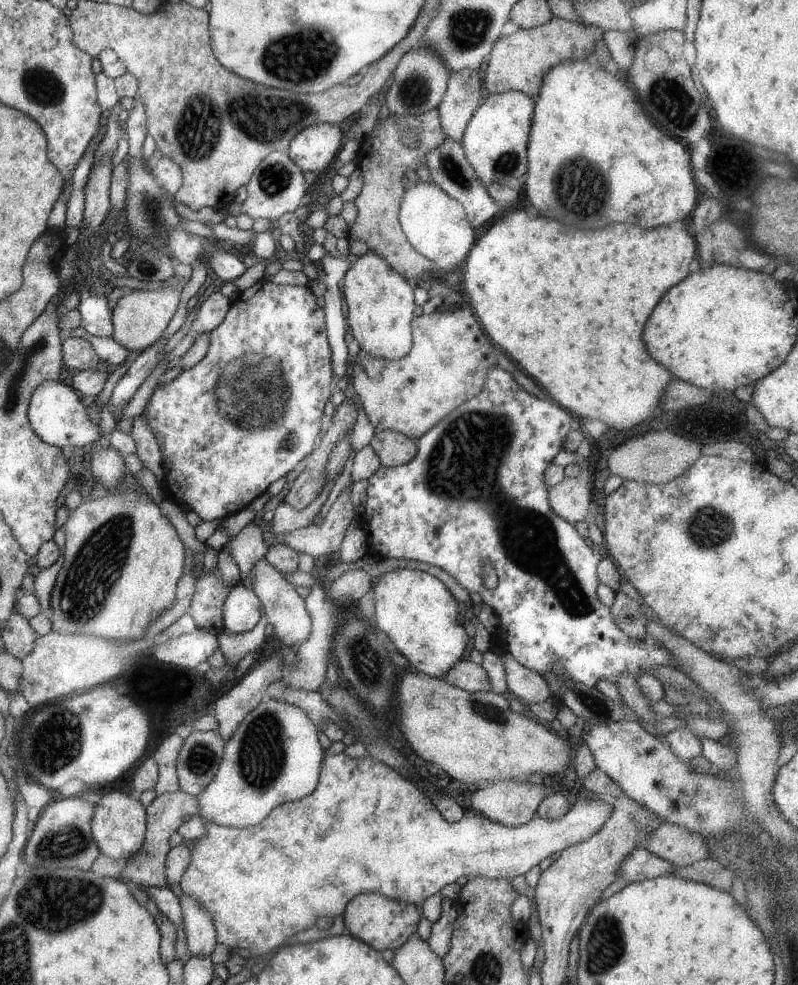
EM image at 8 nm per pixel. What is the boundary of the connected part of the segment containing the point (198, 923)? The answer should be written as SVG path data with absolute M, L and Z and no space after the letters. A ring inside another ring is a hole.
M181 894L178 901L183 914L182 926L185 931L188 956L197 956L197 958L210 956L217 938L211 916L191 896Z

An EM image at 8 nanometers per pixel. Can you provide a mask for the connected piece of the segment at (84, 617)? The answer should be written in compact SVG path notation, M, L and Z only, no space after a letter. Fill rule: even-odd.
M141 489L97 494L68 512L63 524L63 562L49 594L51 630L99 636L119 644L141 640L151 621L173 604L176 584L183 574L185 550L175 528Z

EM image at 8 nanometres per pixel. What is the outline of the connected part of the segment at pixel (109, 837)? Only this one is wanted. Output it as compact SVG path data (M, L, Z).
M107 792L101 795L93 806L93 816L90 820L90 831L98 851L109 858L128 860L141 847L146 830L144 806L135 796L121 792Z

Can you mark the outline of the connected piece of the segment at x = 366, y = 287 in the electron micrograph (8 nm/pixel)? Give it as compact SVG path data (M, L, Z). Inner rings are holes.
M367 250L361 256L349 257L349 268L341 280L341 293L348 308L346 324L349 325L349 330L351 330L360 350L383 360L399 360L401 356L405 356L409 352L409 348L411 348L410 322L413 318L411 313L415 307L413 289L413 283L408 282L406 277L391 268L387 264L387 260L383 260L375 252Z

